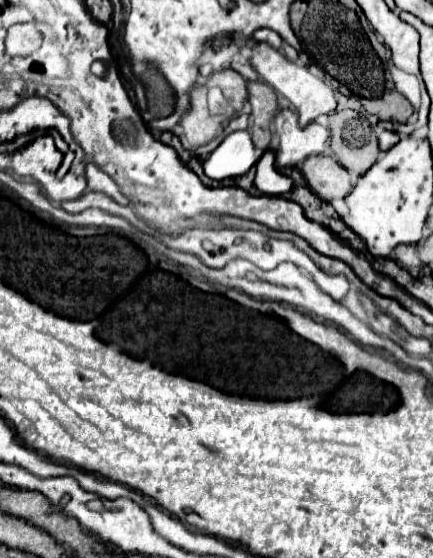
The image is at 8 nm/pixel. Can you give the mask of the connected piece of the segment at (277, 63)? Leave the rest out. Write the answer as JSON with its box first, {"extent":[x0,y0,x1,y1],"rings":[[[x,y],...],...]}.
{"extent":[251,42,337,126],"rings":[[[257,42],[253,46],[253,56],[251,56],[251,66],[259,72],[259,76],[263,78],[265,84],[269,84],[275,92],[283,94],[297,110],[299,114],[299,124],[301,126],[307,126],[309,122],[313,122],[317,116],[321,114],[329,114],[335,110],[337,102],[335,102],[335,96],[333,96],[333,90],[323,82],[319,80],[317,76],[313,76],[309,72],[307,66],[297,66],[295,62],[287,60],[283,56],[283,52],[271,48],[269,44],[265,42]]]}

